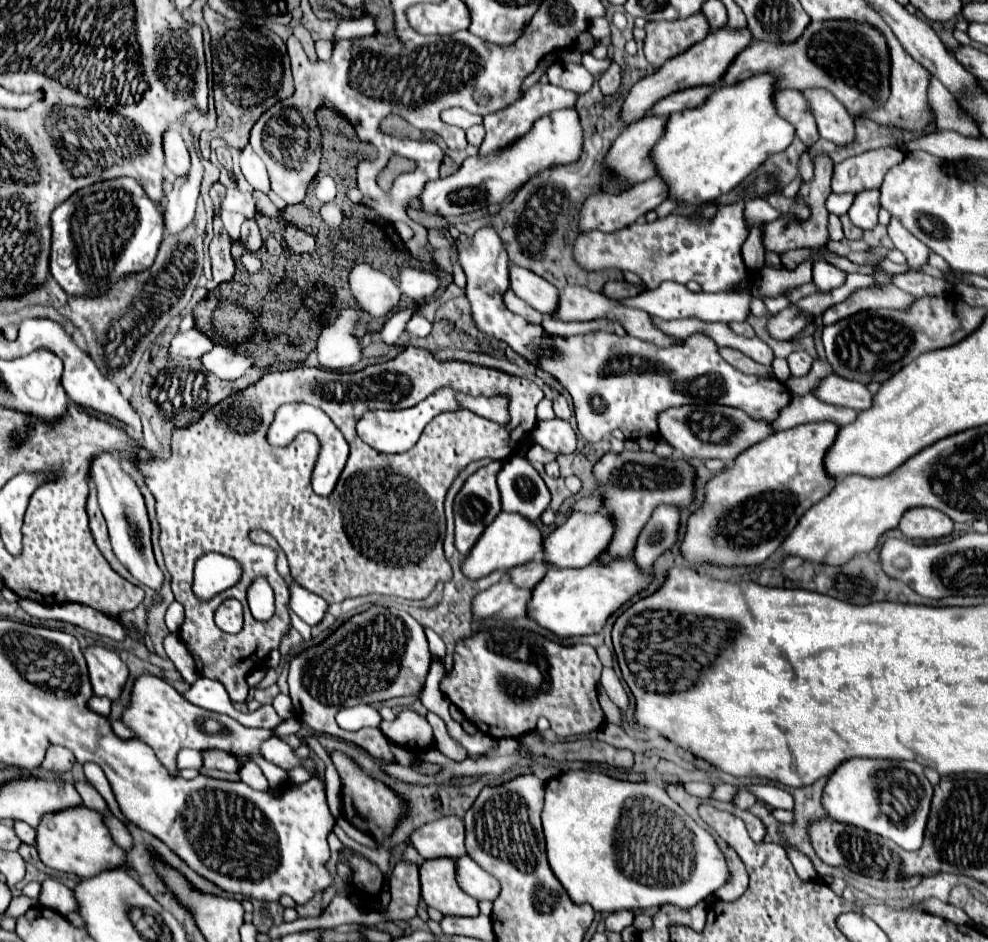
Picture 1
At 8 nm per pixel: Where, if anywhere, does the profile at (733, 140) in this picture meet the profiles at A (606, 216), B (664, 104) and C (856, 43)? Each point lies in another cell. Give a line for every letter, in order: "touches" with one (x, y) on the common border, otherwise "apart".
A: touches (665, 183)
B: touches (696, 106)
C: touches (753, 75)

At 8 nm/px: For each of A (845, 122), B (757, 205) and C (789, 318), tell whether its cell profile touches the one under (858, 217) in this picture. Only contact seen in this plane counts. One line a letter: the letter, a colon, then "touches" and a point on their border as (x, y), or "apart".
A: apart
B: apart
C: apart

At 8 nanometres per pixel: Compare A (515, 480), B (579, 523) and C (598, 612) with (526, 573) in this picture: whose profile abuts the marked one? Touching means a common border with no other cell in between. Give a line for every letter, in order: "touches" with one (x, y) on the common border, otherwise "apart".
A: apart
B: touches (547, 561)
C: touches (542, 578)

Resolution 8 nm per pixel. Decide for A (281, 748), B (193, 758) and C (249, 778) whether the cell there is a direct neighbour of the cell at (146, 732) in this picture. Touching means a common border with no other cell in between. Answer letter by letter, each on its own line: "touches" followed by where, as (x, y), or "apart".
A: touches (268, 760)
B: touches (179, 751)
C: touches (262, 771)

